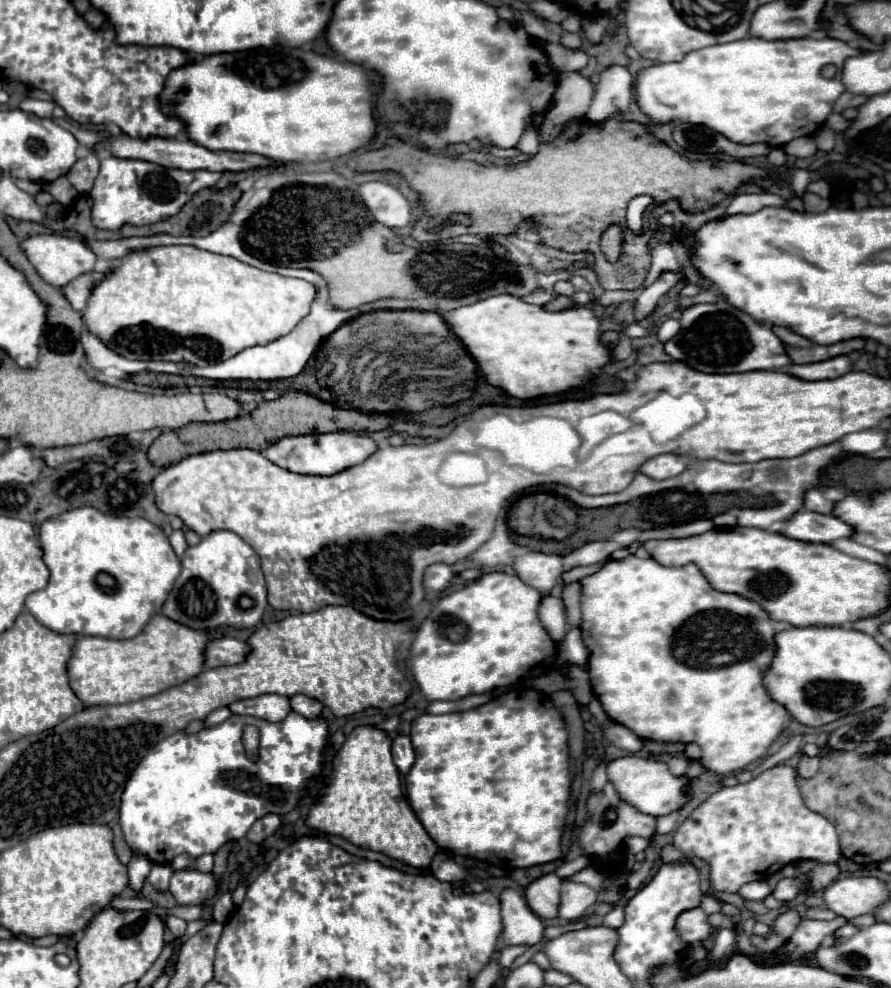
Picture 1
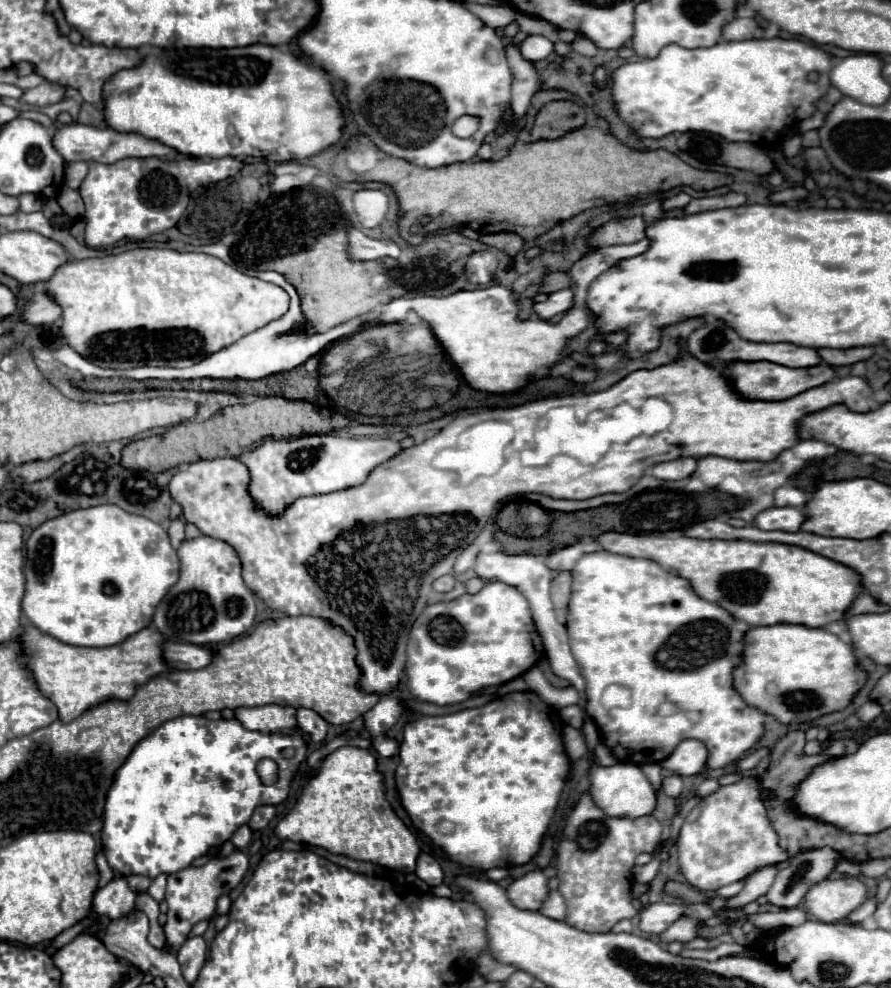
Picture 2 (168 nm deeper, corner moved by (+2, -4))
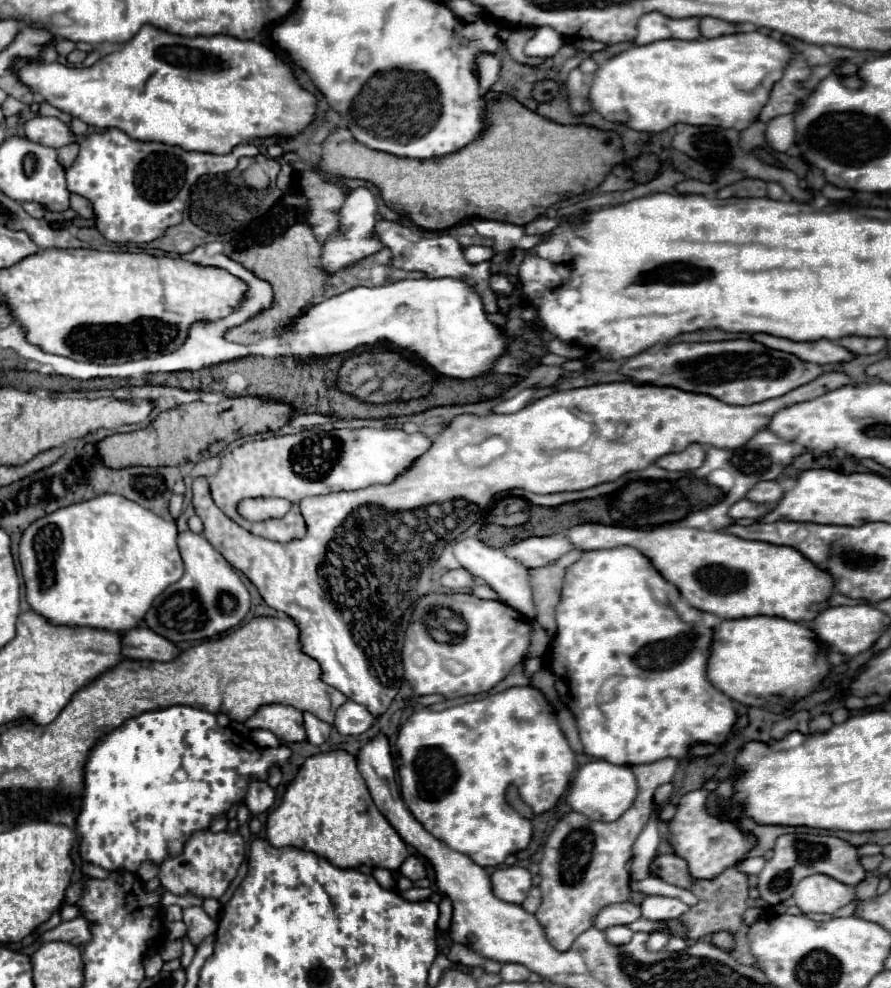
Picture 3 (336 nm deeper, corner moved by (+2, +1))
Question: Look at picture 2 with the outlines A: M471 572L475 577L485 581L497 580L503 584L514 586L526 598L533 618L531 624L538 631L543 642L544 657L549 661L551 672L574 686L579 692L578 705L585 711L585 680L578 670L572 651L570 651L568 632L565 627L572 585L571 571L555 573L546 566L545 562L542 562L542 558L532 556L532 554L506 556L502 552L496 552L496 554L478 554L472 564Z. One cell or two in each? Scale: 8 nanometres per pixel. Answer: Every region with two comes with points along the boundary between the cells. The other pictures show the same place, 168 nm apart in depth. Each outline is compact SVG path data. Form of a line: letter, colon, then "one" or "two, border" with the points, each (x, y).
A: two, border (555, 573), (549, 584), (549, 595), (555, 617), (564, 624)

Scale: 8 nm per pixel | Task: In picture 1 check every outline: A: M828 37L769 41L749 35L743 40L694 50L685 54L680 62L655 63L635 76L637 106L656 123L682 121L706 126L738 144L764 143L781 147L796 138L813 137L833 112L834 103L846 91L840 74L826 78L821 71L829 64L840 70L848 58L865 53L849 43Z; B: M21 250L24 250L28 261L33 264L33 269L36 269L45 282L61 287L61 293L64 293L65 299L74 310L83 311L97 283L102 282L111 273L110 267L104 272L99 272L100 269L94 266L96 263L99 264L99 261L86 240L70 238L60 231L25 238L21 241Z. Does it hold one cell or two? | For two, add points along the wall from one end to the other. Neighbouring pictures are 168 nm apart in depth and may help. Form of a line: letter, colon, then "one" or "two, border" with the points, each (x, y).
A: one
B: two, border (97, 269), (81, 273), (61, 287)

